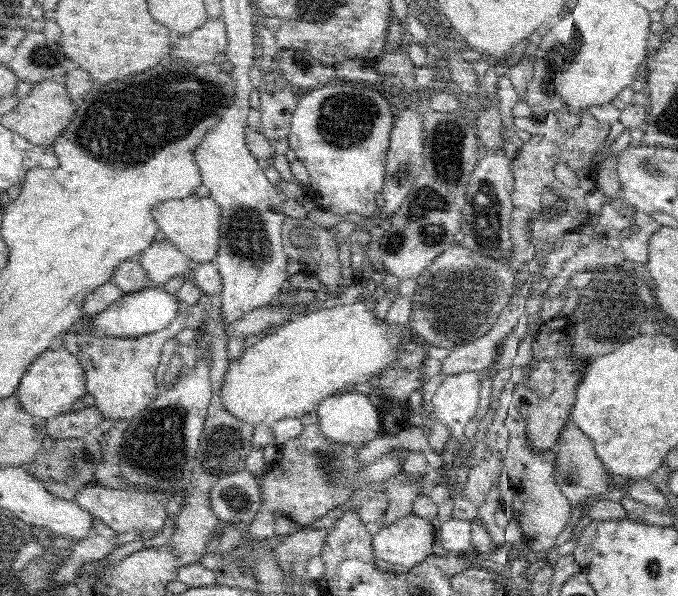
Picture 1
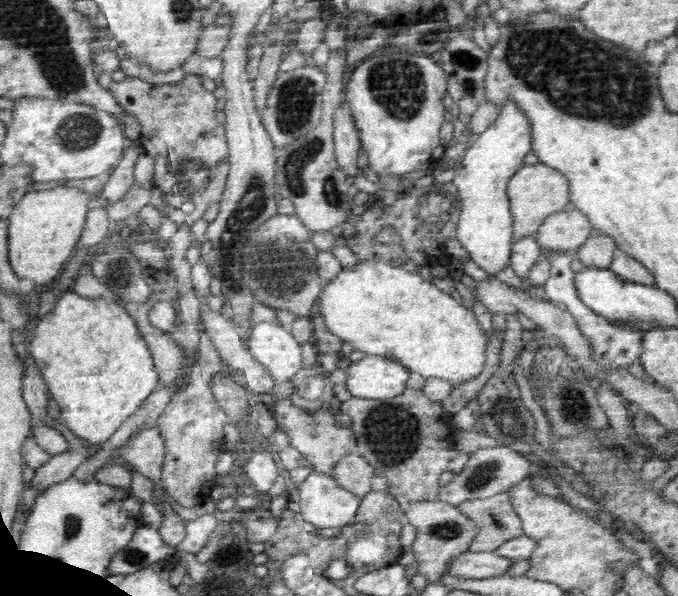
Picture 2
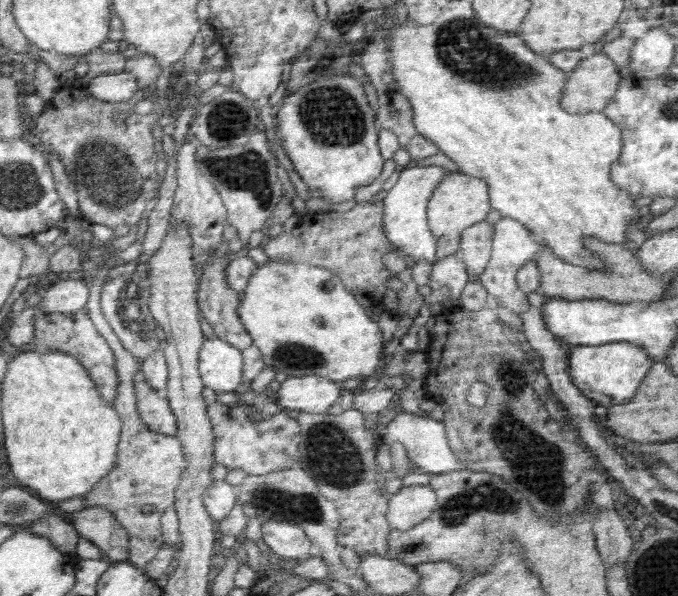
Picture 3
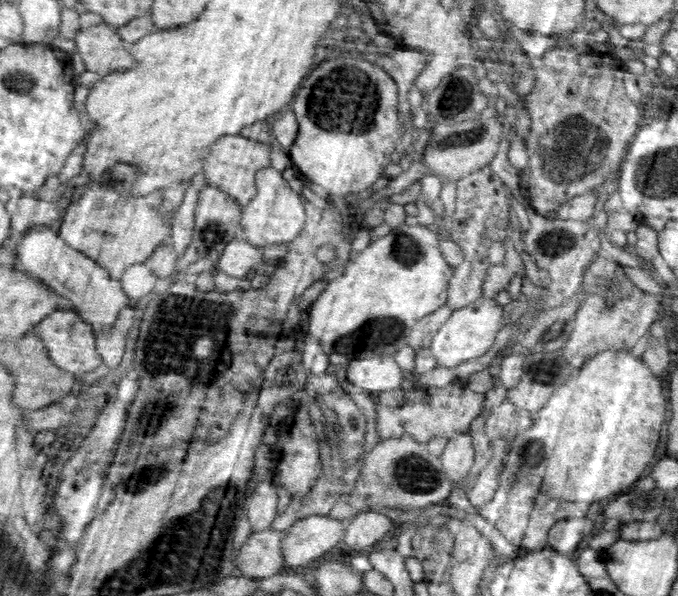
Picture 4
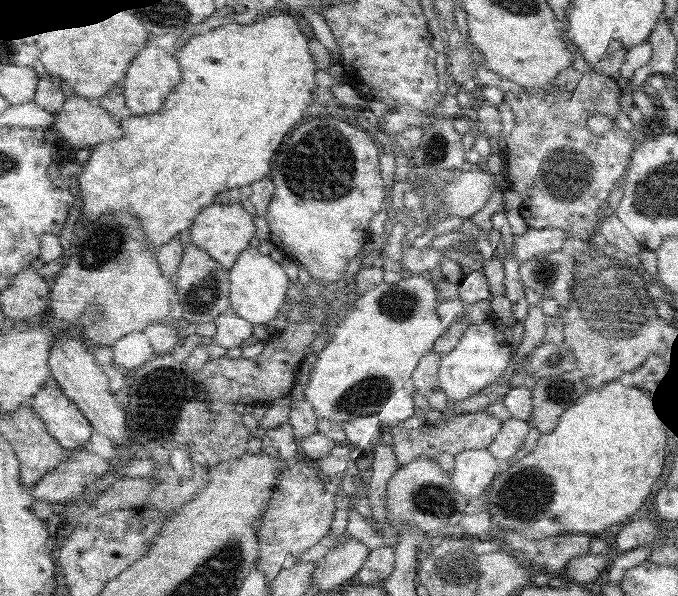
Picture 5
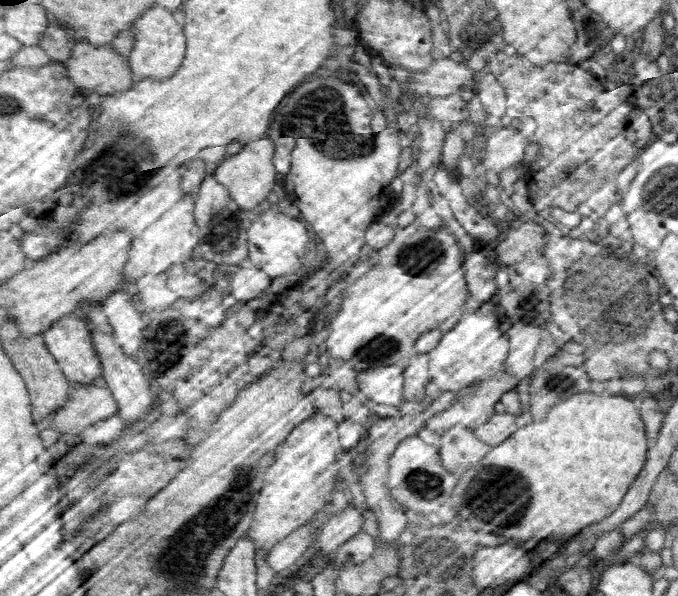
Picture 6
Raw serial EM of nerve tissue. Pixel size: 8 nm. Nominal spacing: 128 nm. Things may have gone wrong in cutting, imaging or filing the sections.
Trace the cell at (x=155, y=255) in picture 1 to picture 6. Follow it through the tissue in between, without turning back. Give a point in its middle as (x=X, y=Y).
(x=224, y=225)

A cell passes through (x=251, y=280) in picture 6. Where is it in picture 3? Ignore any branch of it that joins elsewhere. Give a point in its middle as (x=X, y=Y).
(x=447, y=278)

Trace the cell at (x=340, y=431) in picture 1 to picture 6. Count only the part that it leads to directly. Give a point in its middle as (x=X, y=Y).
(x=384, y=386)

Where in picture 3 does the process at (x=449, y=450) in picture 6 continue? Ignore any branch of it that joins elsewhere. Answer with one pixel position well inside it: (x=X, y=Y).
(x=219, y=497)

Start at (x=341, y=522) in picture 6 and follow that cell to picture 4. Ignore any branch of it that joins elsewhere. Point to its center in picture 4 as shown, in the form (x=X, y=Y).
(x=311, y=537)

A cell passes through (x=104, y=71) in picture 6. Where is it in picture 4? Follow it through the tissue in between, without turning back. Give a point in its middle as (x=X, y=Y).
(x=102, y=48)

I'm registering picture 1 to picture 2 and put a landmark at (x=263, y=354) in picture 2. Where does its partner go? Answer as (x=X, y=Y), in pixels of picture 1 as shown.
(x=469, y=393)

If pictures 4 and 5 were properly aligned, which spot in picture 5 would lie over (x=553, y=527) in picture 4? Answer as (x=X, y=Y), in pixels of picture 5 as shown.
(x=566, y=552)

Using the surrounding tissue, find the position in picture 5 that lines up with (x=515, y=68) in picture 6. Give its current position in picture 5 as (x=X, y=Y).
(x=515, y=94)

